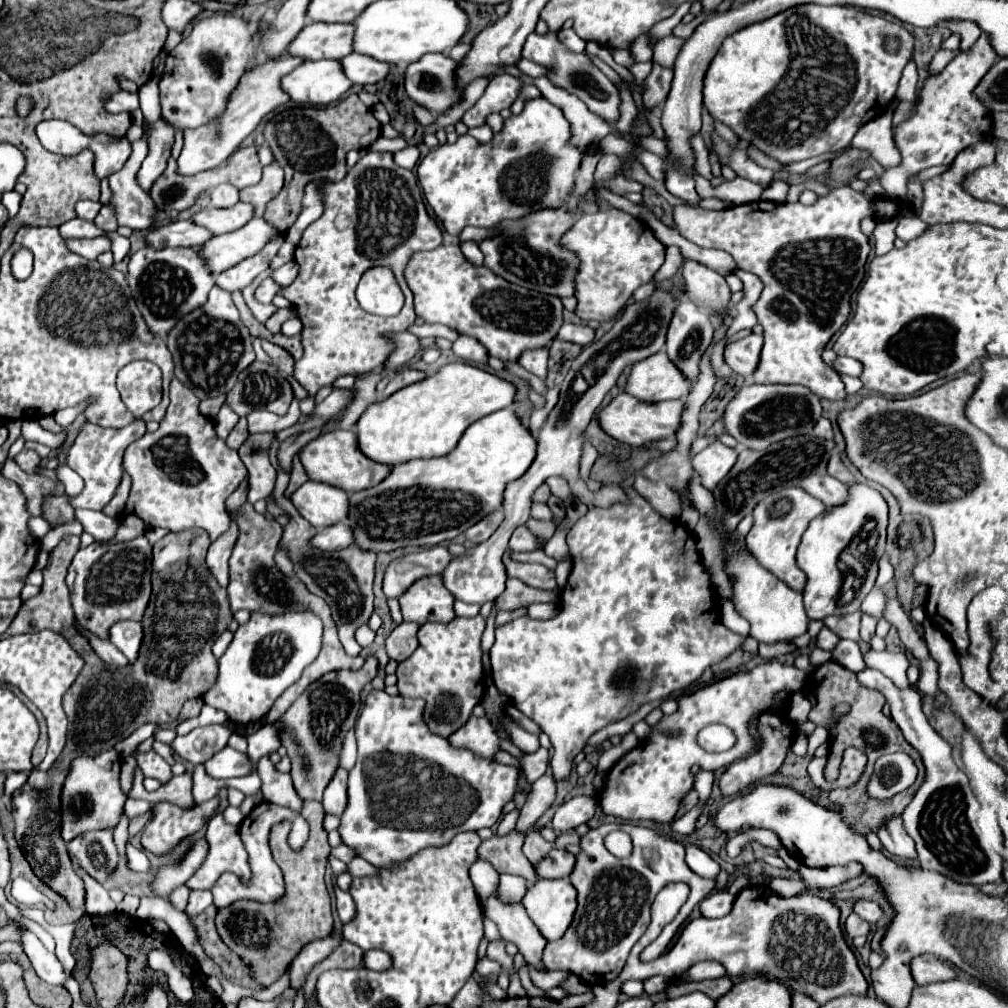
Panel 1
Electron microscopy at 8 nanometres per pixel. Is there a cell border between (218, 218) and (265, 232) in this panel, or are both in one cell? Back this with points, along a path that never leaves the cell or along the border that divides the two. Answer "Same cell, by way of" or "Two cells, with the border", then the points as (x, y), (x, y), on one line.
Two cells, with the border (215, 236), (231, 233), (232, 231), (237, 231), (238, 229), (241, 229), (244, 225), (246, 225), (246, 223), (249, 223), (256, 216)

